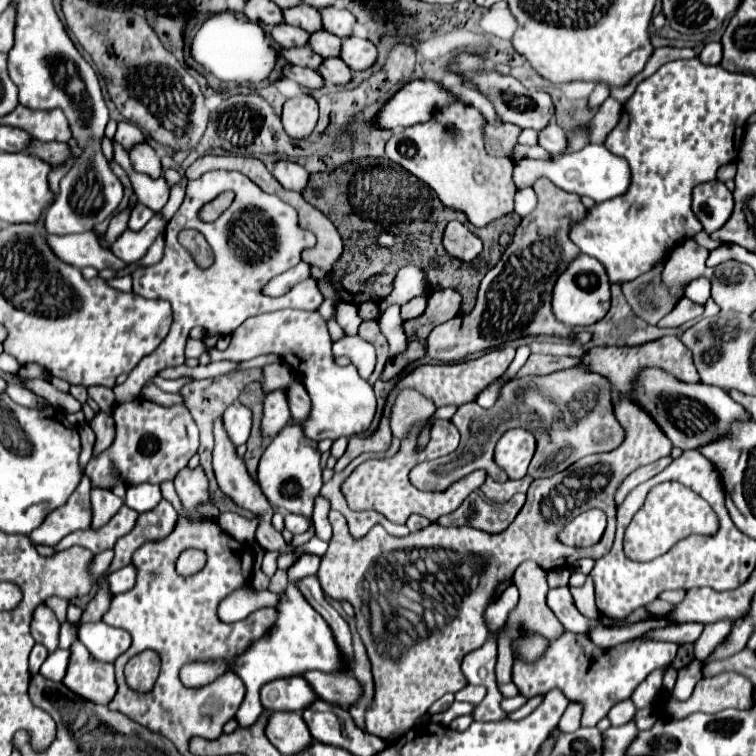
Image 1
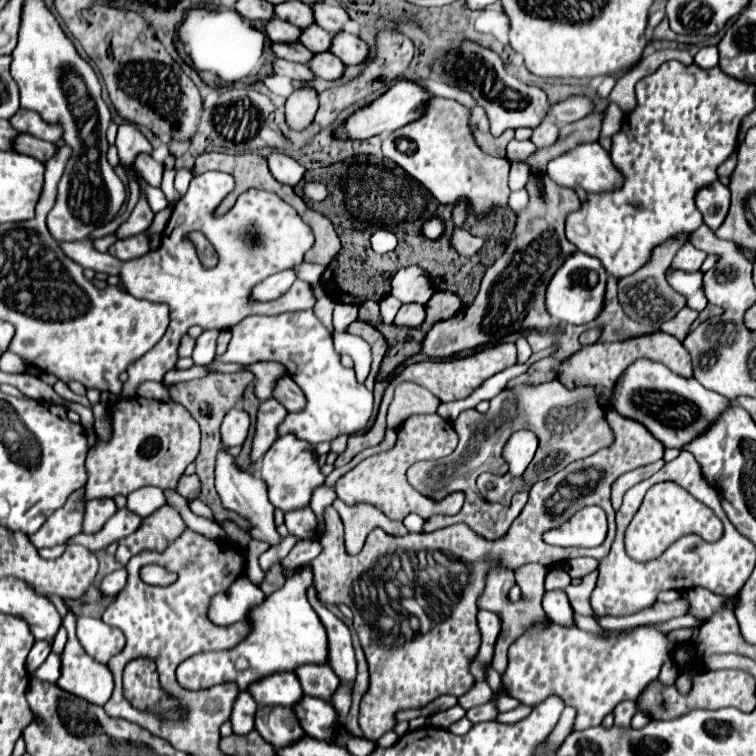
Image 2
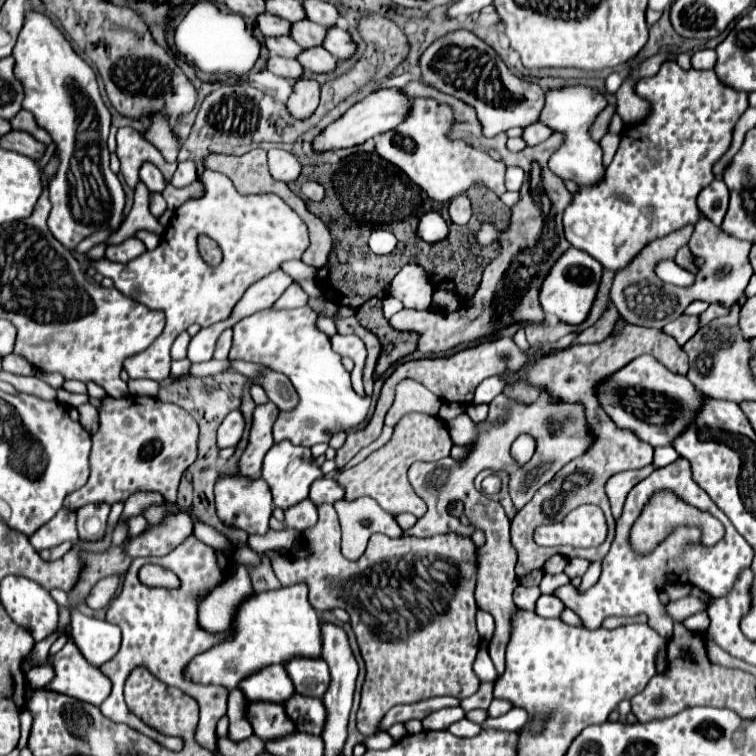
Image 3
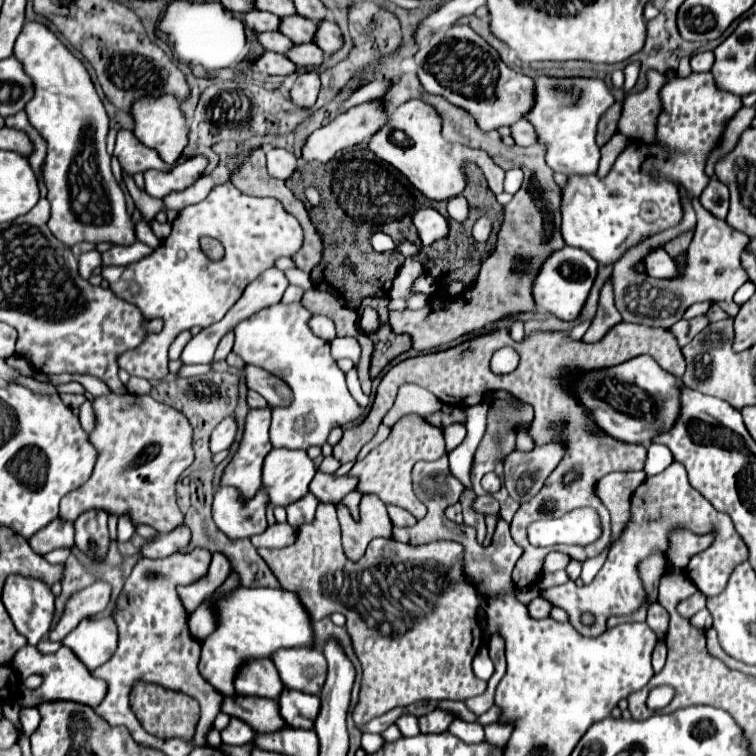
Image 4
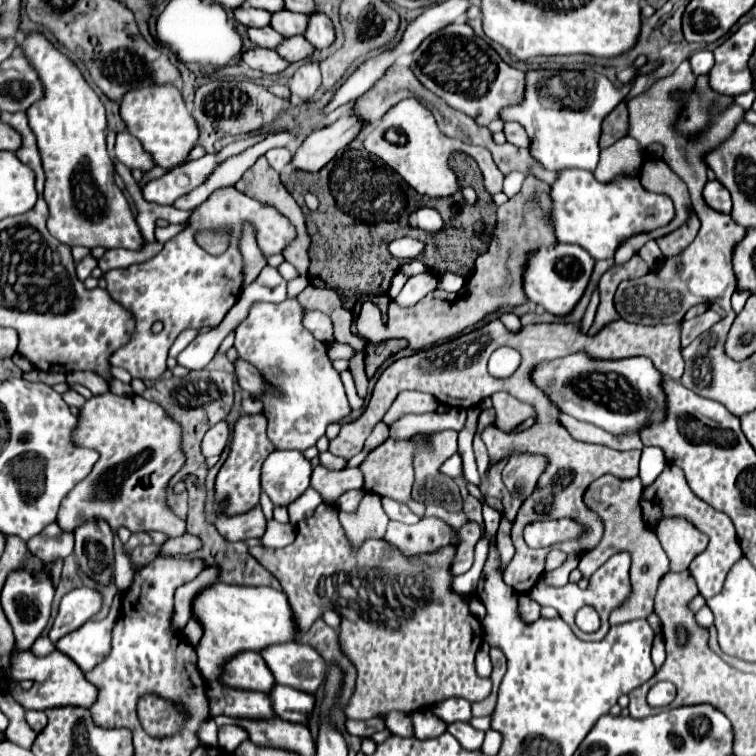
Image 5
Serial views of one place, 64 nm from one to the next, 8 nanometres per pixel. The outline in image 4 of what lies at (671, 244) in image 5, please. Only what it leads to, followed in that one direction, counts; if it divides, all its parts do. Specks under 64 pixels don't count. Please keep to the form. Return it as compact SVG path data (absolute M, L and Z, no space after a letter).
M688 232L688 234L684 234L684 236L676 238L676 240L672 240L672 242L666 246L666 252L674 258L674 256L678 256L680 252L684 252L684 250L688 248L690 240L692 240L692 232Z

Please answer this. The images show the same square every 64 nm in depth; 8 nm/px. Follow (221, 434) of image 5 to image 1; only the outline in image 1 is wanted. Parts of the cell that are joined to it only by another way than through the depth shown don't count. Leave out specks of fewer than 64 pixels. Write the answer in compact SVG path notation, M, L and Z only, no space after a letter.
M232 404L224 412L224 426L228 430L230 440L240 446L248 440L250 428L252 428L252 412L244 404Z

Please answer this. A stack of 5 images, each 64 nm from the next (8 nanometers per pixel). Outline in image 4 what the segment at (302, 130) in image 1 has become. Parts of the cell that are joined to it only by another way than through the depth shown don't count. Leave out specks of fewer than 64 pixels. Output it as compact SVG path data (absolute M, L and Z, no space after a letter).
M316 72L298 74L290 92L290 100L298 108L312 108L318 100L318 92L320 92L320 78Z

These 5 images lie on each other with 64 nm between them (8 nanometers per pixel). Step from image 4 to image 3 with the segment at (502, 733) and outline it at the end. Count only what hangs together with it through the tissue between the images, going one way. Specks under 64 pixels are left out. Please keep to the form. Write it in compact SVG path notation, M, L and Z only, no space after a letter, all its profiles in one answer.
M512 708L508 714L498 716L498 718L488 718L482 726L486 728L496 728L496 730L520 730L522 724L528 720L528 712L524 708Z

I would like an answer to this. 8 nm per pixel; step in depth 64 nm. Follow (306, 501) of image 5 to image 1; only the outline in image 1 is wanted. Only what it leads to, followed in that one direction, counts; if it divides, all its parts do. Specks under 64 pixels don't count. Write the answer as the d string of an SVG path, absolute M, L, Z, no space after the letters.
M286 514L284 520L286 520L286 530L290 530L292 534L302 534L302 532L306 532L310 528L308 518L298 516L298 514Z

